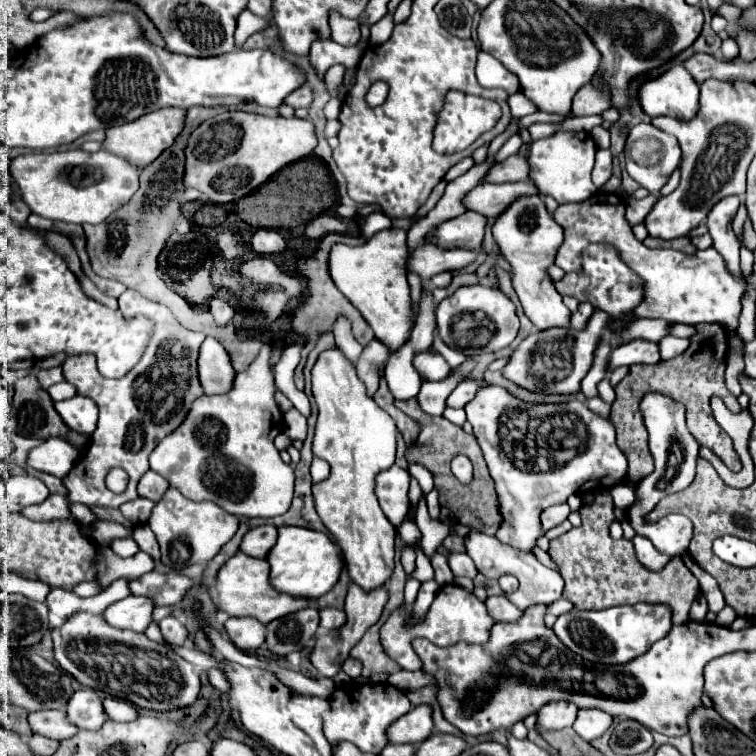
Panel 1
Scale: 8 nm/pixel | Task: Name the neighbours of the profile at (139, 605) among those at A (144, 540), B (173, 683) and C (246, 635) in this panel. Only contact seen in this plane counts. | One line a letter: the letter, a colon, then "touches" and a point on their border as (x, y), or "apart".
A: apart
B: touches (119, 628)
C: apart

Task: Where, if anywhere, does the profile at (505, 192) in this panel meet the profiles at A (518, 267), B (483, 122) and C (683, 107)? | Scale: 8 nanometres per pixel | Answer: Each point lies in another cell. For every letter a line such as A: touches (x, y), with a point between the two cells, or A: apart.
A: touches (514, 199)
B: apart
C: apart

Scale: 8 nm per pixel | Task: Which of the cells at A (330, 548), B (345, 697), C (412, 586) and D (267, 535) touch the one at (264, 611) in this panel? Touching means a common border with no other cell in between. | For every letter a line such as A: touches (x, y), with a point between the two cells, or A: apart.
A: touches (279, 592)
B: apart
C: apart
D: touches (250, 555)

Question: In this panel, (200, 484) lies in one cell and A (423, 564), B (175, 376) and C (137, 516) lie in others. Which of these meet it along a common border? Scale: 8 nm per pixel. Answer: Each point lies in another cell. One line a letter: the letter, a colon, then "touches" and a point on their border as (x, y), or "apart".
A: apart
B: touches (173, 430)
C: apart

